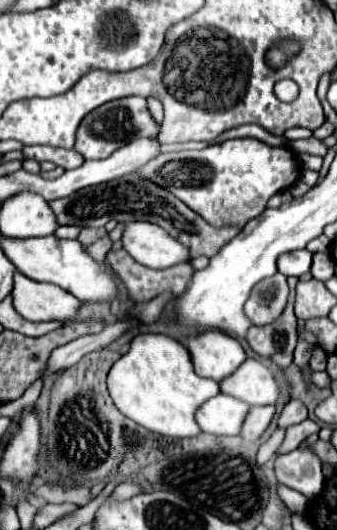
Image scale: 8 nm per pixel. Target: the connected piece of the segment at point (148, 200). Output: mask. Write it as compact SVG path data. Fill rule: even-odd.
M127 174L123 178L111 180L107 184L97 184L91 188L83 188L67 198L59 198L49 202L53 208L53 214L57 222L69 224L69 226L79 226L79 228L101 228L109 220L117 222L133 222L133 220L145 220L145 222L155 222L163 230L167 230L171 236L175 236L179 242L191 248L191 258L195 256L215 256L221 246L225 246L231 238L239 234L239 226L223 226L215 228L209 222L205 222L197 212L193 212L189 206L185 206L179 198L175 198L171 192L165 188L159 188L157 184L143 180L135 174Z

